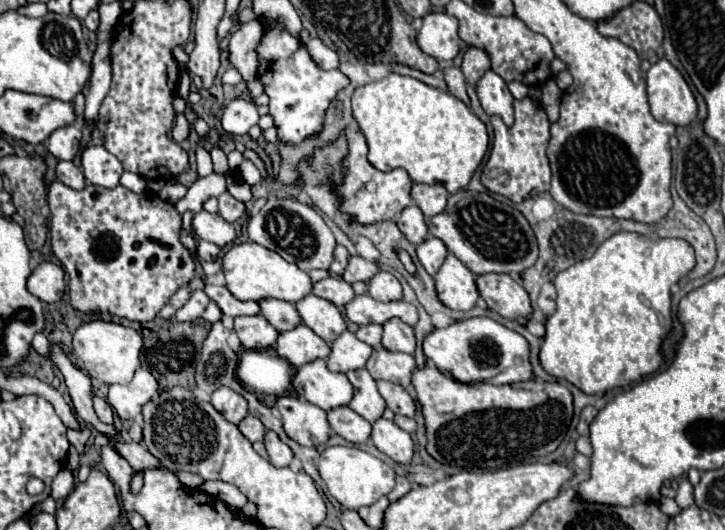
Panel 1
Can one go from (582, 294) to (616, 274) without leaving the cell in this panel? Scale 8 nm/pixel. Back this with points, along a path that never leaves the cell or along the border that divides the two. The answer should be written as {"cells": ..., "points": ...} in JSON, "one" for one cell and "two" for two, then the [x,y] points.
{"cells":"one","points":[[599,287]]}

